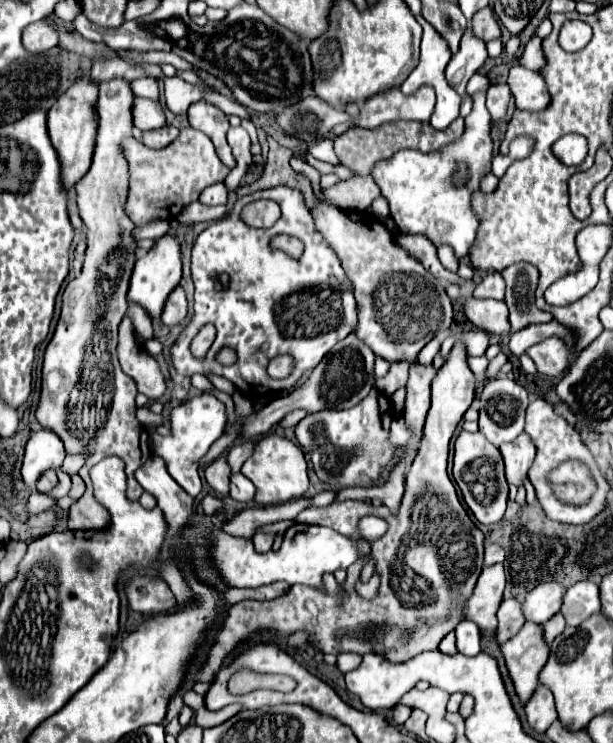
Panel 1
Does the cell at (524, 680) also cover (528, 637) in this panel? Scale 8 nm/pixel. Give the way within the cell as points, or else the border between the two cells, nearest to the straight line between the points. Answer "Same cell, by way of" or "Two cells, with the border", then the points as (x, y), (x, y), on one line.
Same cell, by way of (539, 657)

